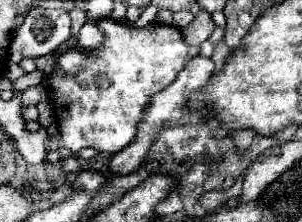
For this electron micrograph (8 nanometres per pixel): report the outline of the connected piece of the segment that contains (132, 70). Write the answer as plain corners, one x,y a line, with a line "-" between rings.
111,18
95,20
95,24
105,40
97,48
83,48
79,44
77,48
97,56
87,58
85,68
77,74
53,76
49,80
49,96
61,142
67,150
79,152
81,148
94,146
95,150
113,156
135,140
137,124
151,96
165,90
177,78
185,60
199,52
199,48
195,50
185,44
181,30
161,22
147,24
141,30

